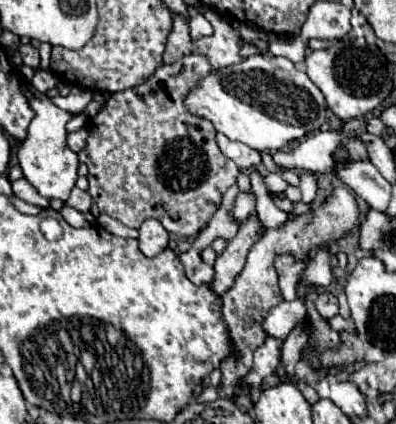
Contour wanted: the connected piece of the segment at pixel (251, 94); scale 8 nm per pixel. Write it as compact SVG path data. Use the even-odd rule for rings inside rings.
M253 55L241 63L211 71L187 93L185 109L209 119L215 129L233 141L241 141L255 151L279 151L289 141L317 131L325 123L325 97L307 77L285 57Z

